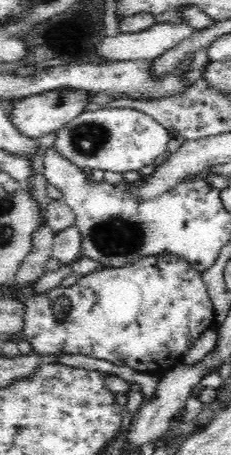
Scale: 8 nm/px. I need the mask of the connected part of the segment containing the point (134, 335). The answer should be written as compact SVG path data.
M159 254L158 256L145 256L138 259L133 265L129 264L120 268L103 268L95 270L87 275L80 277L77 283L70 287L57 286L50 289L45 295L37 295L35 293L26 292L22 298L24 302L24 338L31 343L36 354L39 354L46 360L52 360L53 357L61 355L87 355L95 359L103 359L114 363L115 365L123 365L137 371L145 373L157 373L162 375L165 371L173 369L182 361L183 355L187 349L191 349L195 345L195 341L203 335L205 329L209 329L215 321L215 310L209 290L201 278L201 272L197 271L187 260L173 256L173 254Z

